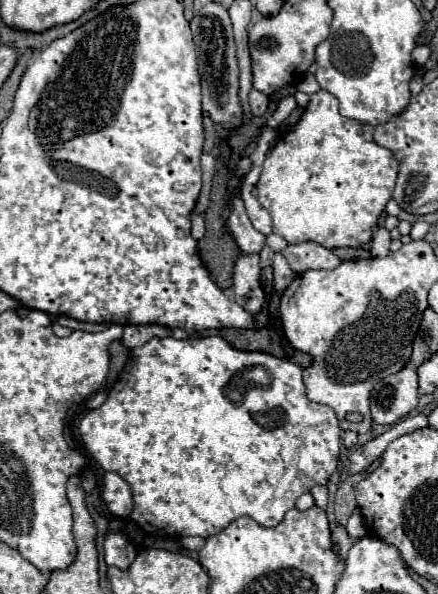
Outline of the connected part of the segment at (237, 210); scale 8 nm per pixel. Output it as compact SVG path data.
M236 197L232 203L232 211L228 215L228 229L244 255L252 255L252 253L258 255L262 251L266 237L260 231L256 231L254 225L250 223L240 197Z

